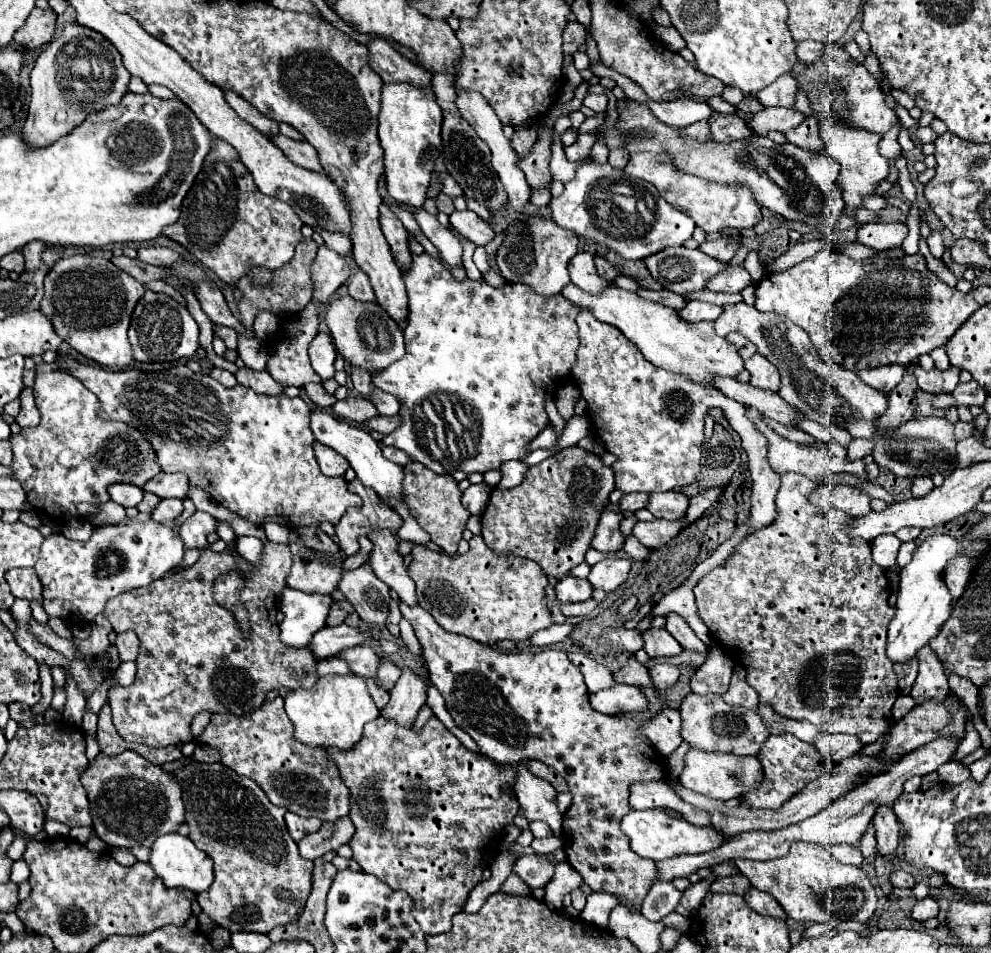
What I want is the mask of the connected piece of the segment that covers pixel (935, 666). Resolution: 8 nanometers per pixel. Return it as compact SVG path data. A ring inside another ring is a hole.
M930 646L918 652L918 664L920 668L918 668L918 676L912 686L910 696L914 698L916 704L922 704L926 700L942 702L950 692L948 678L942 672L942 666L938 664L938 658L934 656Z

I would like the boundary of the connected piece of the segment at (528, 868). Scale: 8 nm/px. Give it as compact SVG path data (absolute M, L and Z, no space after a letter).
M540 854L520 856L514 864L514 872L530 886L530 888L544 888L550 878L554 876L554 864Z

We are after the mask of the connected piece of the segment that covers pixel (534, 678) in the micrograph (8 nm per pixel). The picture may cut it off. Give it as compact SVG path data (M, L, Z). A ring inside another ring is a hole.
M400 602L402 616L412 624L420 646L422 656L430 670L432 684L440 690L446 700L446 710L454 718L456 726L462 728L478 744L480 752L502 764L516 764L518 750L524 760L540 760L552 766L558 774L564 776L572 792L572 806L564 814L562 824L562 848L568 856L568 862L580 872L584 882L594 892L606 892L622 896L628 900L630 910L640 910L644 896L654 884L656 866L650 860L640 860L630 850L628 836L620 830L620 820L632 810L628 804L630 786L638 780L666 780L668 762L656 752L652 742L640 734L640 728L650 722L656 714L668 708L668 702L658 696L654 688L642 686L642 692L648 700L648 708L642 712L626 712L618 716L606 716L594 712L586 698L586 686L580 678L578 668L570 664L566 652L562 650L542 650L542 652L518 652L504 654L486 644L476 642L474 638L446 632L436 620L420 606L408 606Z

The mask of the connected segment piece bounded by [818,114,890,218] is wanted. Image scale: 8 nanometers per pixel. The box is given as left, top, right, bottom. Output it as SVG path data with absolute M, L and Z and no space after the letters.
M818 114L818 118L822 122L822 138L828 144L830 154L840 164L838 186L846 202L846 214L854 218L854 212L858 208L864 208L864 198L870 194L876 194L876 186L882 180L886 180L886 176L890 174L890 162L878 152L880 136L874 136L872 132L858 132L856 128L846 128L844 124L838 124L838 122L830 122L826 114Z

